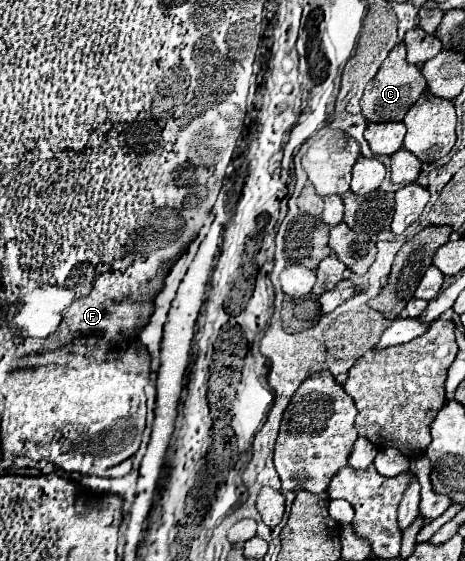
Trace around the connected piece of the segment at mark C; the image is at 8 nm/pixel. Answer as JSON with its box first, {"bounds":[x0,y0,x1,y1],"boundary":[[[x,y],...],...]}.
{"bounds":[361,44,425,122],"boundary":[[[397,44],[385,62],[381,64],[375,78],[365,86],[363,98],[361,98],[361,110],[363,116],[369,122],[399,122],[407,114],[407,110],[417,102],[421,92],[425,90],[425,80],[421,76],[421,70],[415,64],[409,64],[405,60],[405,44]]]}

